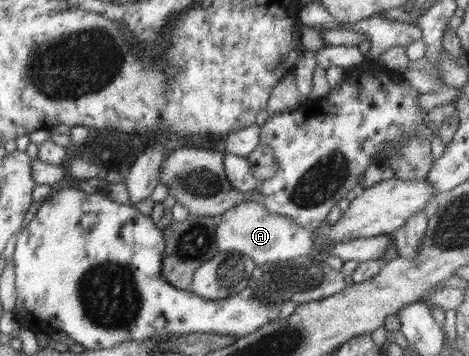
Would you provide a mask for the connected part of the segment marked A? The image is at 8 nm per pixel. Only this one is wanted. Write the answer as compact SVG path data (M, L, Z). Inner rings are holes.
M244 200L237 206L228 208L217 218L216 223L218 252L239 253L260 266L266 262L315 256L311 238L311 232L298 227L290 218L269 212L265 206L253 200Z

